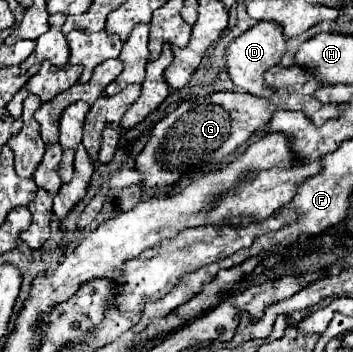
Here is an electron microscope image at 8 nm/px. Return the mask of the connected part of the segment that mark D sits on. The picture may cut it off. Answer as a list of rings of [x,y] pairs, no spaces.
[[[261,20],[253,28],[243,32],[239,38],[235,38],[229,44],[227,52],[225,52],[225,64],[227,64],[229,76],[231,76],[233,84],[237,86],[237,90],[239,92],[249,92],[253,96],[267,96],[267,94],[271,94],[269,88],[265,86],[263,74],[269,68],[273,68],[283,58],[285,52],[287,52],[287,44],[285,44],[283,30],[281,30],[279,24],[273,24],[273,22]]]

